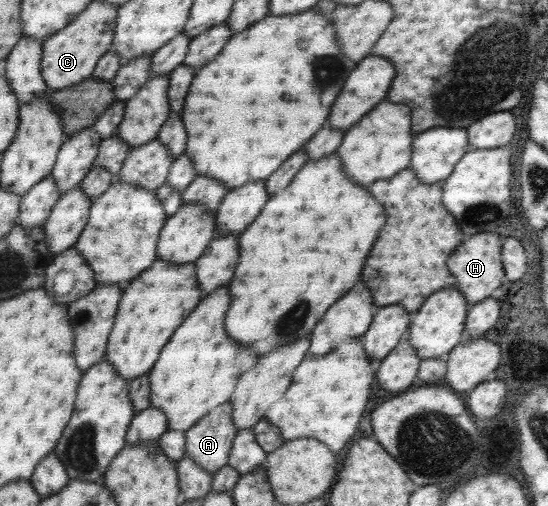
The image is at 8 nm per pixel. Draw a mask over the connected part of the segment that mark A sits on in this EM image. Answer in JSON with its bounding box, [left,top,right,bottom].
[185,401,236,474]

